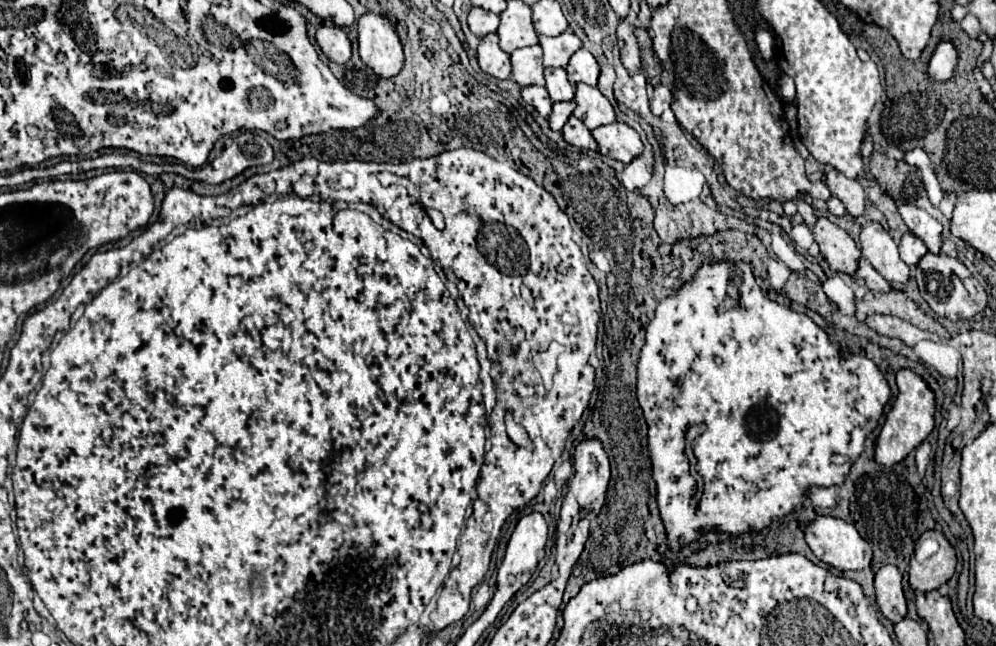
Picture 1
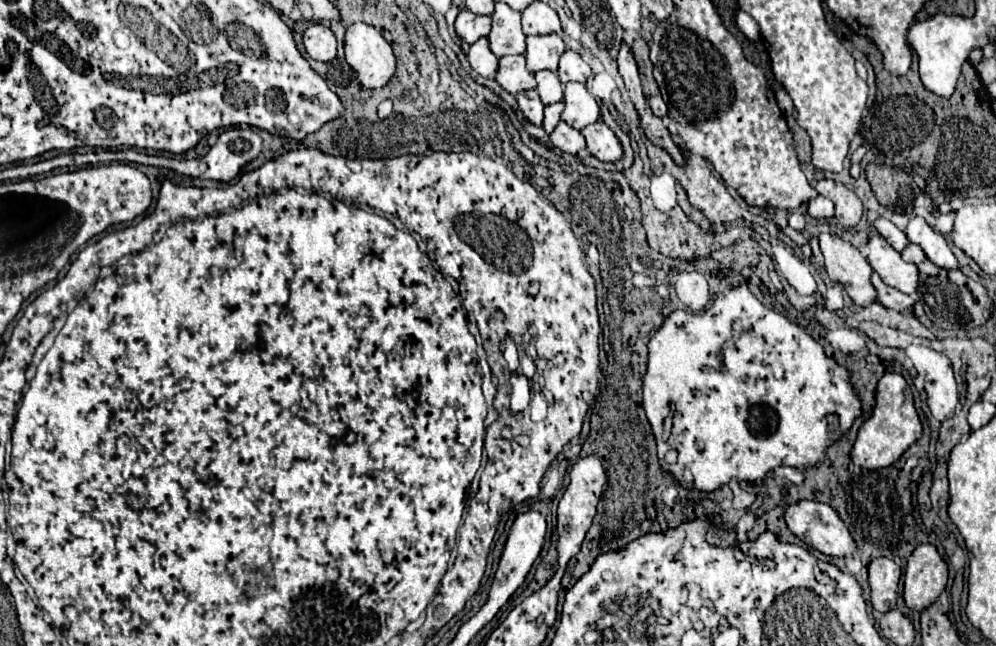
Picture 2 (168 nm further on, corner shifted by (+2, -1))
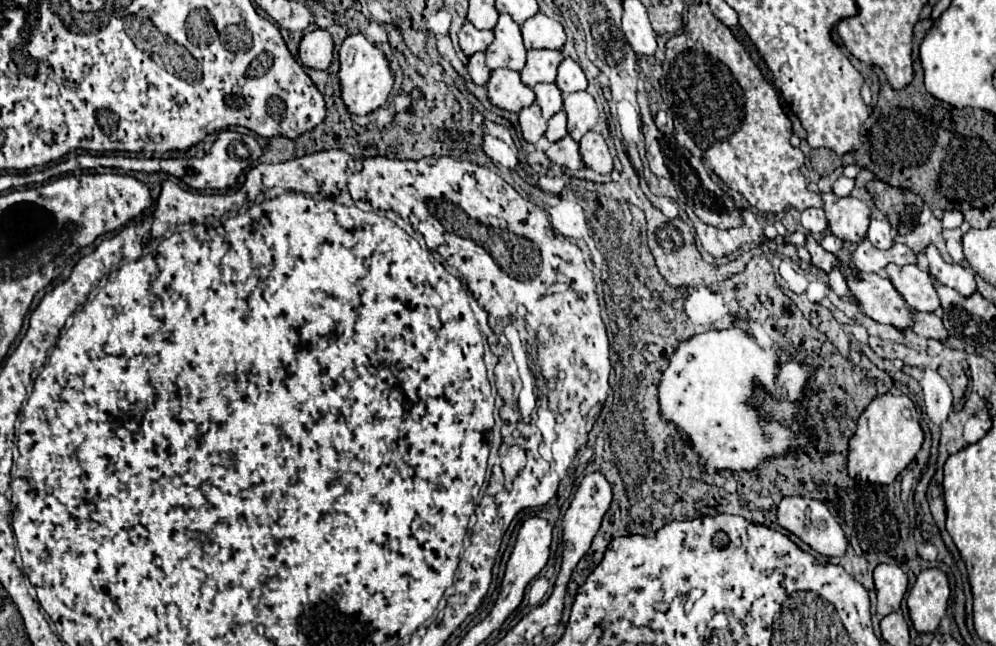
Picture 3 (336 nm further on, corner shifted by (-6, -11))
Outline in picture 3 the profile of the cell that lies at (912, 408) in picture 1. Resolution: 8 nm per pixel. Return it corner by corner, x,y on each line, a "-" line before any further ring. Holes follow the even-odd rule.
876,396
856,422
856,432
848,444
848,474
852,480
872,484
892,484
896,476
912,462
924,440
918,412
908,396

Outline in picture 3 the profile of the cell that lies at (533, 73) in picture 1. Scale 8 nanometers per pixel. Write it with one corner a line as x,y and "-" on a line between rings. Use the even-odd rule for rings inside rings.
504,68
494,70
490,74
486,90
488,90
488,100
496,108
516,112
516,114
522,108
534,104
534,100
536,100
532,88
524,86
520,82
520,74
514,70
504,70

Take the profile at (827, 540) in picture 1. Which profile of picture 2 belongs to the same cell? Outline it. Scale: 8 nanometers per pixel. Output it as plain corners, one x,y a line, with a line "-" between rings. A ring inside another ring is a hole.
802,500
786,510
786,524
794,536
798,536
802,542
806,542
808,546
816,548
818,552
822,552
826,556
844,558
844,556
852,556
856,552
856,542
850,536
846,524
840,520
838,512
828,504

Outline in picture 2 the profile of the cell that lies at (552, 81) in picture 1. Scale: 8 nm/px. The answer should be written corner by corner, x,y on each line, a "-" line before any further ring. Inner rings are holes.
542,70
536,72
536,82
538,82
538,94
542,98
544,104
554,104
554,102
562,102
564,100
564,88
560,84
558,74
550,72
550,70

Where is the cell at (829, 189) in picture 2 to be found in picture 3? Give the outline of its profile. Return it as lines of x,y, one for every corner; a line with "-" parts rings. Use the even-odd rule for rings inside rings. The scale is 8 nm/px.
822,194
822,202
828,228
834,236
852,244
864,240
870,224
870,208
862,200
852,196
838,198
834,194

